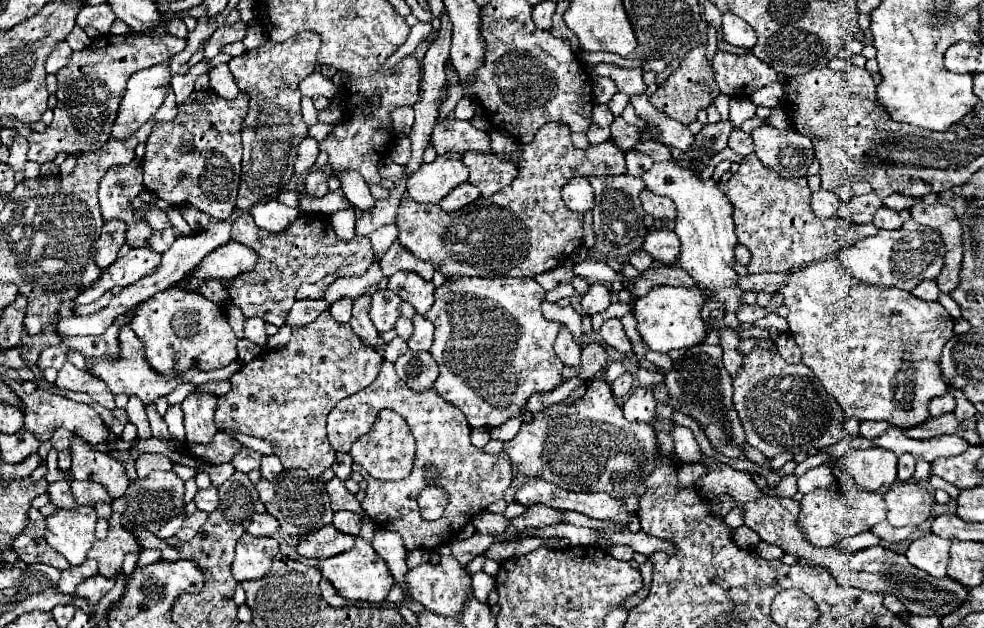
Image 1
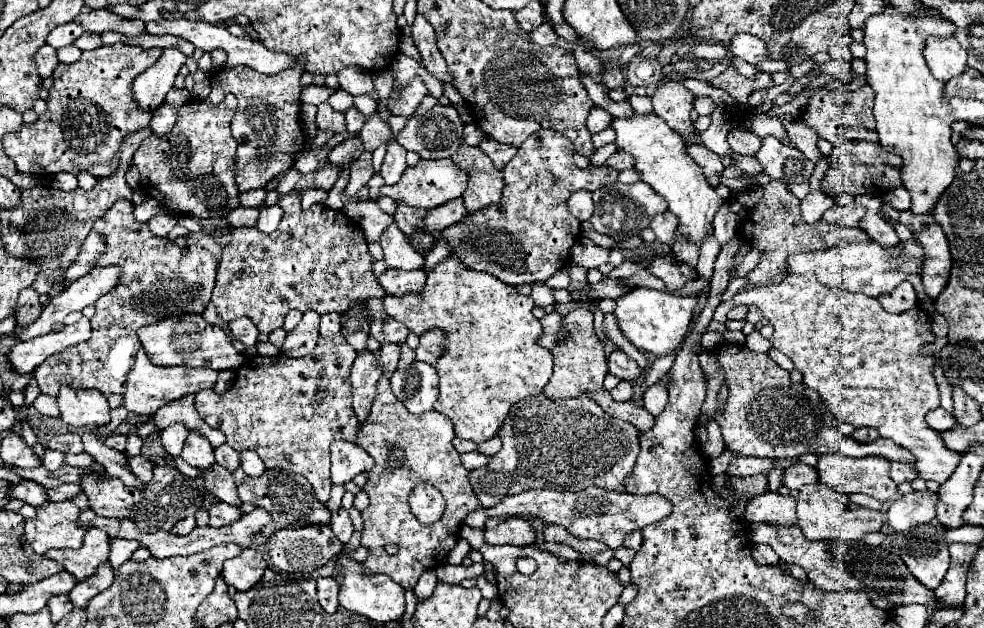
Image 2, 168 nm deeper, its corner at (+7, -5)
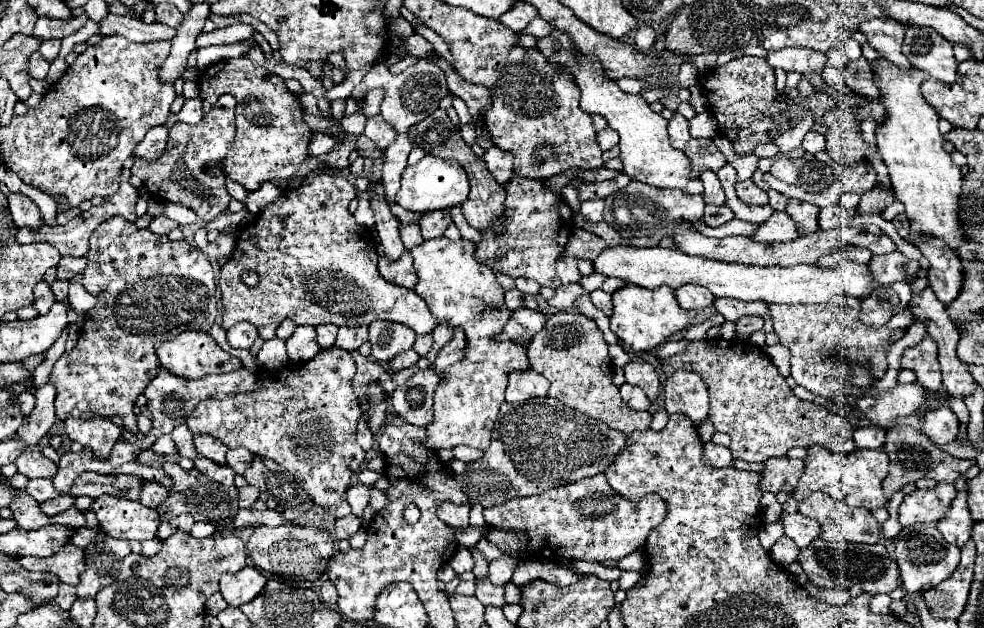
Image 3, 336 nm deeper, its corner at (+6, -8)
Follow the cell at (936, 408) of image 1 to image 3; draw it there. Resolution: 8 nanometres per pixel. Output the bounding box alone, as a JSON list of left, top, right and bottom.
[921,407,959,445]

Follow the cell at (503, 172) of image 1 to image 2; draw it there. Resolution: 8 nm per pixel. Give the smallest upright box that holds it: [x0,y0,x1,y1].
[452,144,504,212]

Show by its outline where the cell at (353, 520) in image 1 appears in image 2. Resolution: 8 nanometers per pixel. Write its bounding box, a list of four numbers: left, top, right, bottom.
[330,508,354,544]

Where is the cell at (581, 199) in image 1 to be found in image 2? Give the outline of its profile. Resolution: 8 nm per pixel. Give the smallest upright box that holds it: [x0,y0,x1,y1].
[568,192,594,222]

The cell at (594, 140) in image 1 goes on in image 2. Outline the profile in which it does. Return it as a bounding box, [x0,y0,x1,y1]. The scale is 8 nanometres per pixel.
[590,144,618,166]

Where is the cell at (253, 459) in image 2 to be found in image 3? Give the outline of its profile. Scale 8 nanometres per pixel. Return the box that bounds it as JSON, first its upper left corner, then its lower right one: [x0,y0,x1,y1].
[227,447,253,475]

